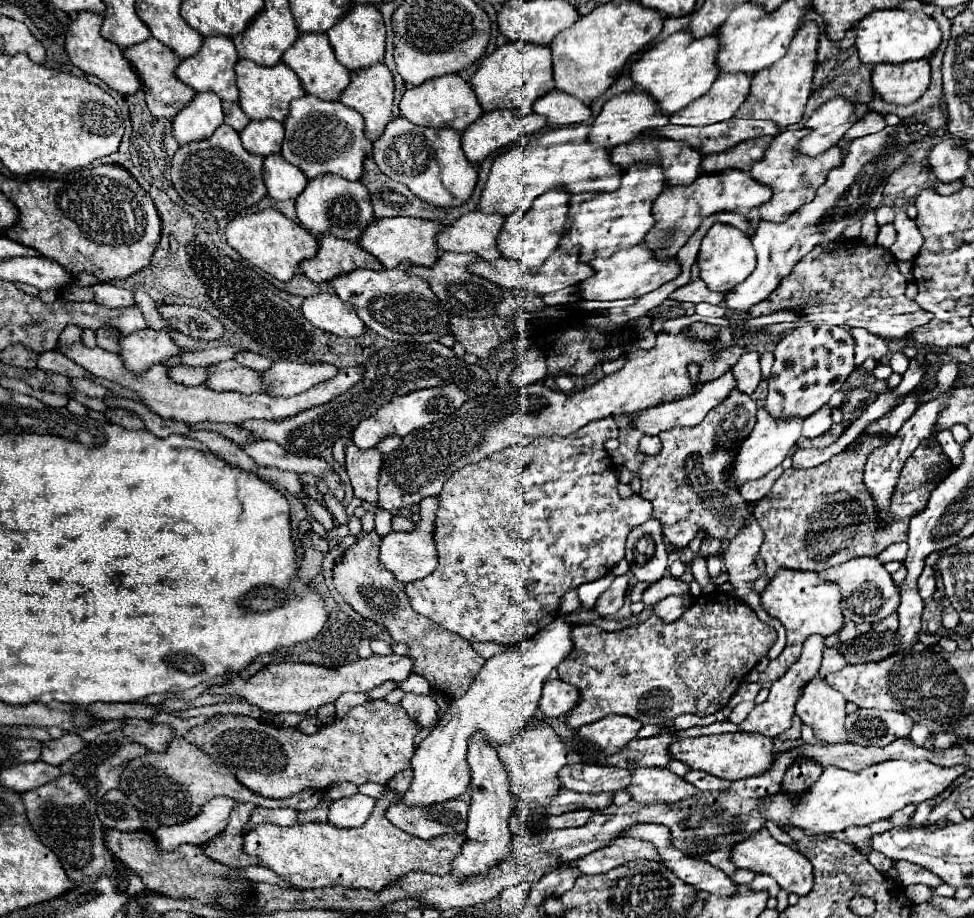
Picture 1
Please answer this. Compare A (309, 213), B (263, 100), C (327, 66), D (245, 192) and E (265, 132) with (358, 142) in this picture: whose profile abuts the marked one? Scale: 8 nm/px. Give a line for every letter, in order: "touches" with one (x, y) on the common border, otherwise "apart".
A: touches (334, 174)
B: touches (289, 106)
C: touches (320, 97)
D: apart
E: touches (283, 137)

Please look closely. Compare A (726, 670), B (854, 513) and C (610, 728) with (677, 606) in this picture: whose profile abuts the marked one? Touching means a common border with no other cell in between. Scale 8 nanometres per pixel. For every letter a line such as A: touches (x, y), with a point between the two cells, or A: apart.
A: touches (675, 619)
B: apart
C: apart

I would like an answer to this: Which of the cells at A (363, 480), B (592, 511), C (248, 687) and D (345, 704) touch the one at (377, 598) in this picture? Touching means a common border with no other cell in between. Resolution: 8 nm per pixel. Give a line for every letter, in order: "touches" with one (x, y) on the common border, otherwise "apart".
A: apart
B: touches (432, 620)
C: touches (412, 661)
D: apart

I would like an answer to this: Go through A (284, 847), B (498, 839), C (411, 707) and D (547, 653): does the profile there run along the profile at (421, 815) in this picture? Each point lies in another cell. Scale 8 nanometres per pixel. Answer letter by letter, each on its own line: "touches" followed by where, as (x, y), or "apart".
A: touches (409, 833)
B: touches (466, 819)
C: apart
D: touches (428, 804)

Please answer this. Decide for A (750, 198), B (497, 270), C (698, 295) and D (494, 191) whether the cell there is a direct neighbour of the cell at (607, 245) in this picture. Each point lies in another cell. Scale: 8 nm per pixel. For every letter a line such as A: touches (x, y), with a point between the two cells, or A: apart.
A: touches (652, 214)
B: touches (575, 254)
C: apart
D: touches (601, 191)

